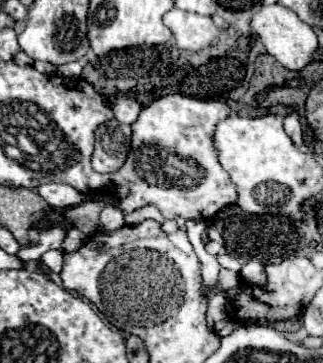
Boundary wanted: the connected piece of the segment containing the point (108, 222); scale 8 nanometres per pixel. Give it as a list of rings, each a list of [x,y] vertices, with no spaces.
[[[108,204],[102,208],[102,216],[100,216],[100,232],[112,234],[114,230],[118,230],[124,224],[124,214],[120,208],[116,208],[114,204]]]

